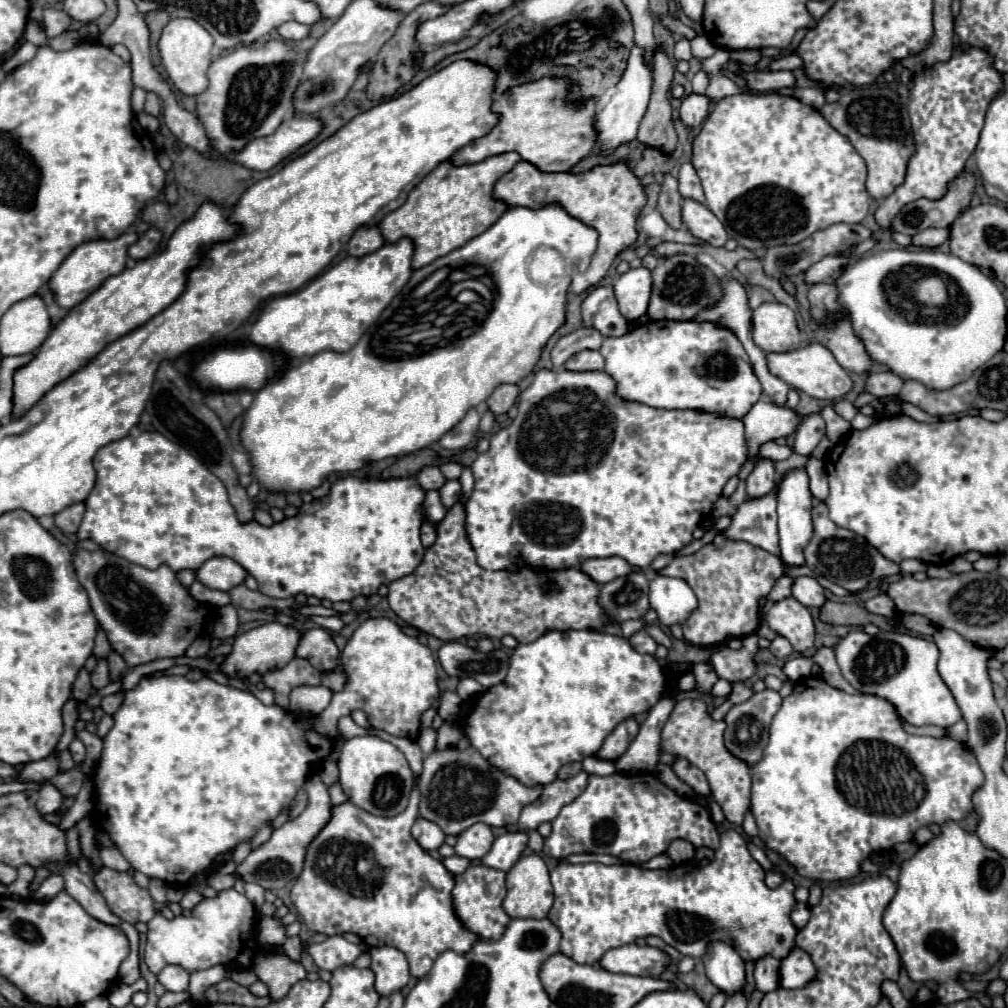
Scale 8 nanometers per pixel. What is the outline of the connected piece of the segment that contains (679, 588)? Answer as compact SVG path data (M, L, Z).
M655 575L649 583L649 603L657 611L663 625L683 623L697 605L693 589L677 577Z

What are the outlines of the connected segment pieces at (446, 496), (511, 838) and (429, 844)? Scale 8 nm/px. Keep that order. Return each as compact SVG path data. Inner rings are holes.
M457 479L447 481L447 483L439 489L439 493L441 493L441 499L443 499L445 507L449 509L449 507L459 499L459 495L461 495L461 483L459 483Z
M521 829L515 833L505 833L497 837L491 851L483 857L483 865L509 871L509 867L521 857L523 849L527 847L527 841L529 841L529 835L527 831L521 831Z
M417 817L415 823L413 823L413 829L411 829L411 835L413 839L425 849L425 851L435 851L441 847L441 843L445 841L445 833L433 823L433 821L427 821L423 817Z

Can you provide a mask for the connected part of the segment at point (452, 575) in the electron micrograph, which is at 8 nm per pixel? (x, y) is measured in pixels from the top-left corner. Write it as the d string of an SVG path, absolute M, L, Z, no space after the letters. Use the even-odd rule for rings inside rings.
M457 501L445 515L445 519L439 523L437 527L437 541L435 545L431 545L427 551L425 551L425 557L421 561L421 565L413 571L413 575L407 575L405 579L397 579L389 585L389 605L391 609L409 625L417 627L419 631L427 633L427 635L433 635L433 637L439 637L441 641L459 641L463 637L473 637L473 635L487 635L487 637L505 637L505 635L513 635L519 643L531 643L533 639L537 639L541 633L545 633L547 629L559 629L559 631L567 631L567 629L585 629L585 631L599 631L601 627L609 625L609 617L605 615L605 609L601 607L599 603L599 589L601 585L597 581L593 581L589 575L585 575L581 569L575 569L575 567L569 567L569 569L535 569L535 567L529 567L529 565L521 565L517 567L515 571L509 571L509 569L501 569L501 571L489 571L489 569L481 569L477 565L477 559L475 559L475 551L469 543L469 537L467 537L467 529L465 529L465 503Z

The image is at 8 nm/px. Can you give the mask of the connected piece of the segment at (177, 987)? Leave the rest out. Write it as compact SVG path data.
M167 965L167 967L163 967L163 971L157 975L157 981L159 981L167 991L179 993L179 991L187 991L189 973L187 973L183 967L179 967L179 965Z

